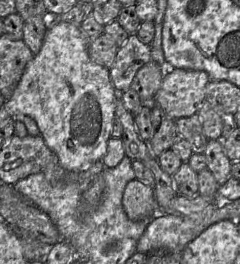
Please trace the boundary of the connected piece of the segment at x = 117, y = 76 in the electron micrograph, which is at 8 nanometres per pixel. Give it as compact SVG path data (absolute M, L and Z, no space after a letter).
M137 34L129 35L127 41L119 47L110 69L116 91L122 93L128 90L137 71L151 60L151 47L143 43Z

